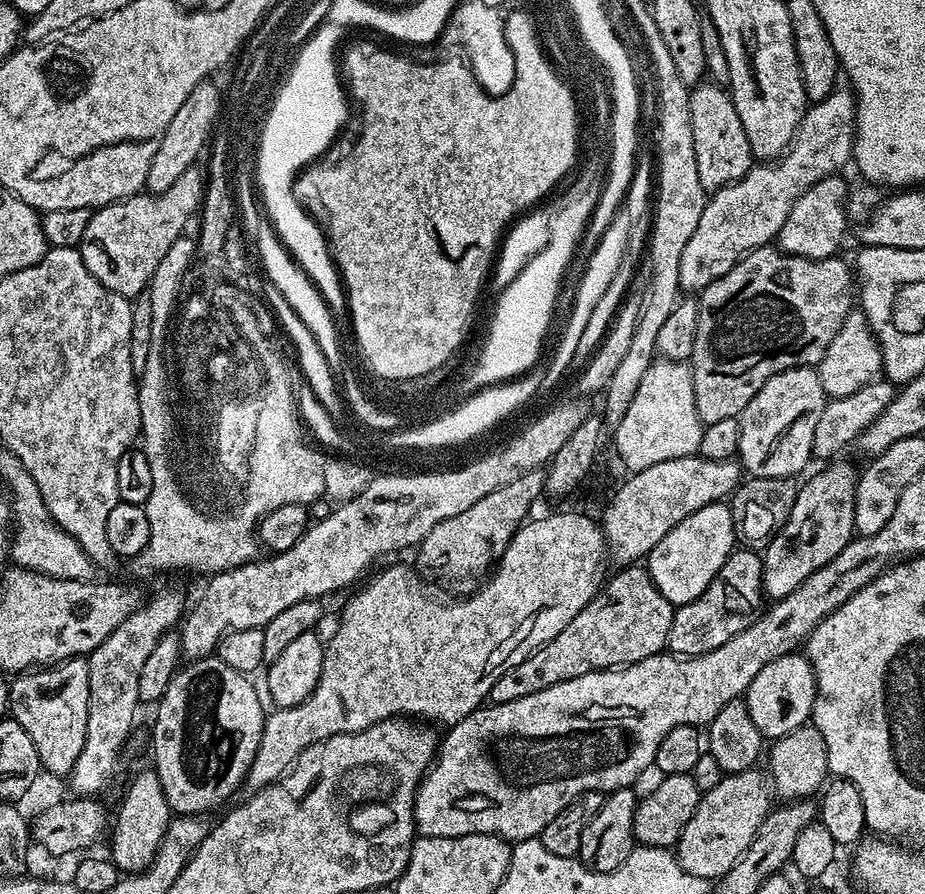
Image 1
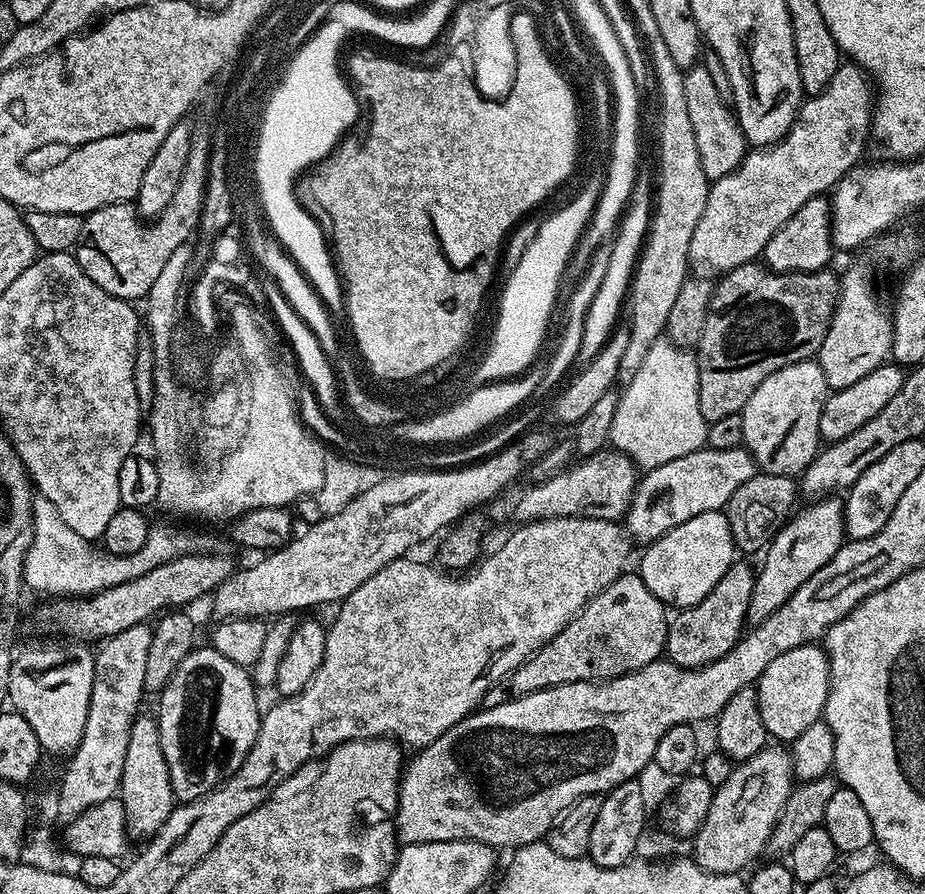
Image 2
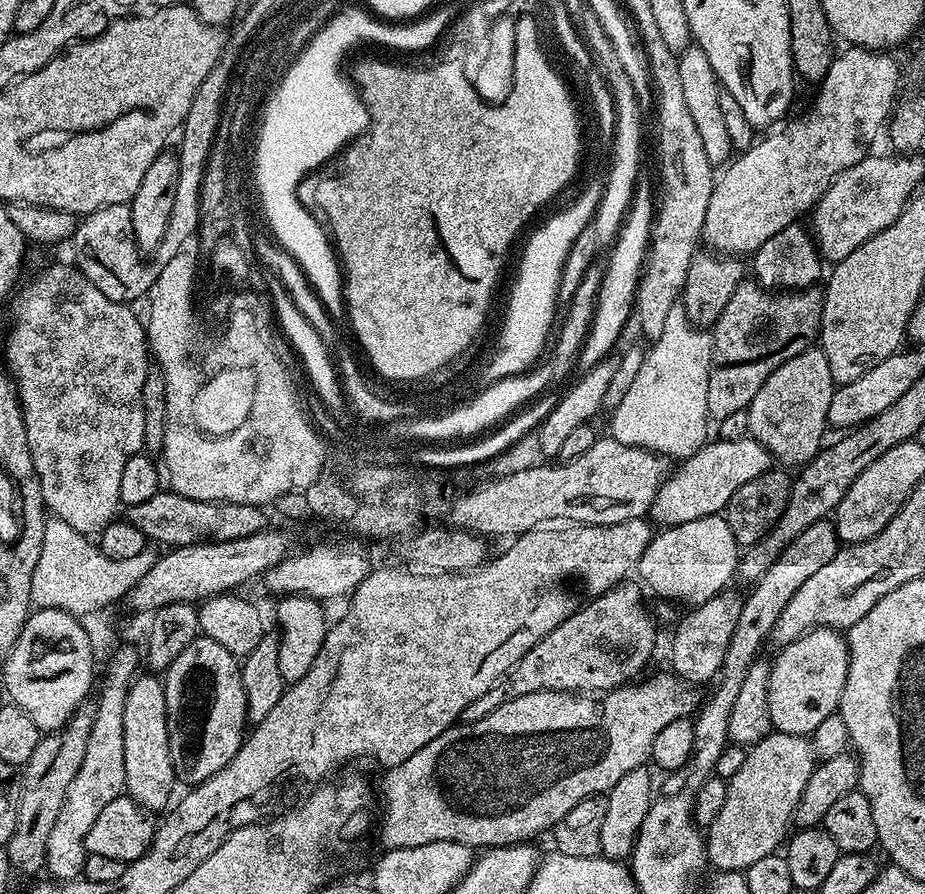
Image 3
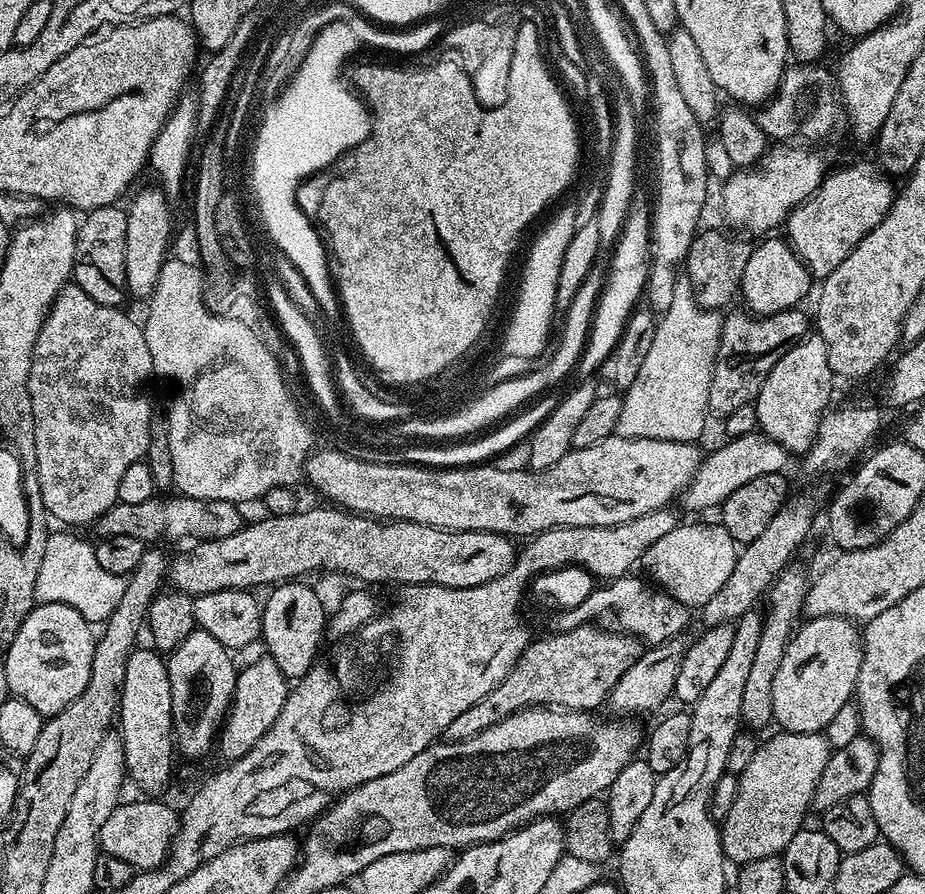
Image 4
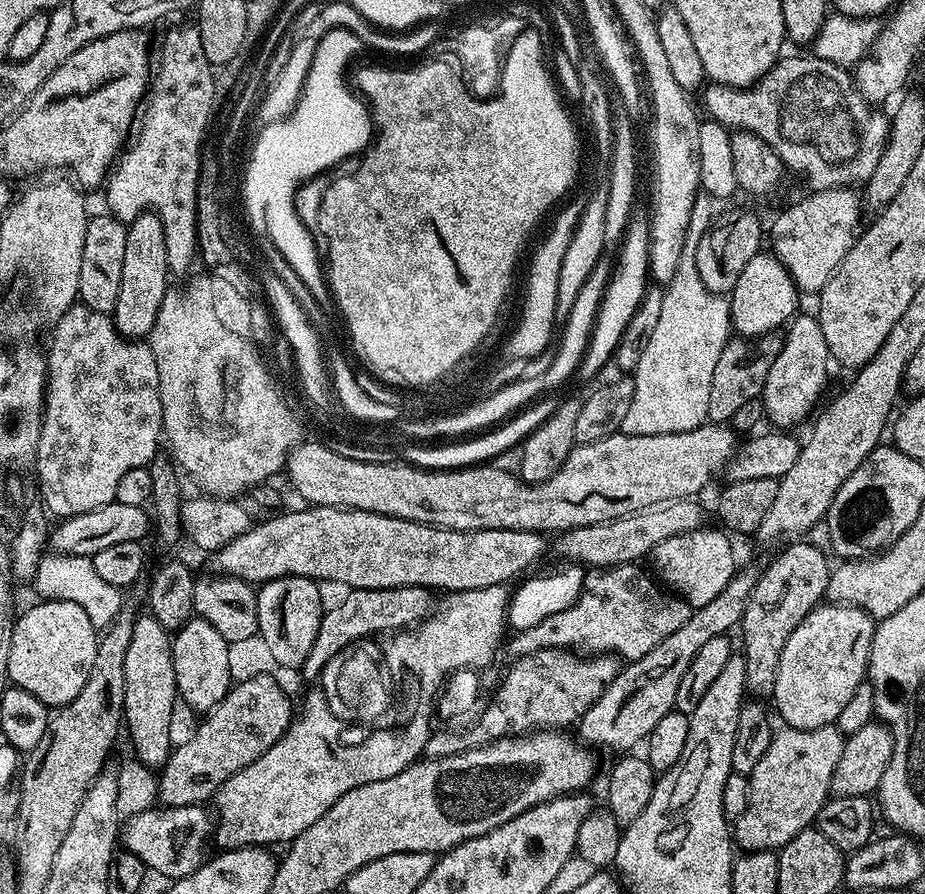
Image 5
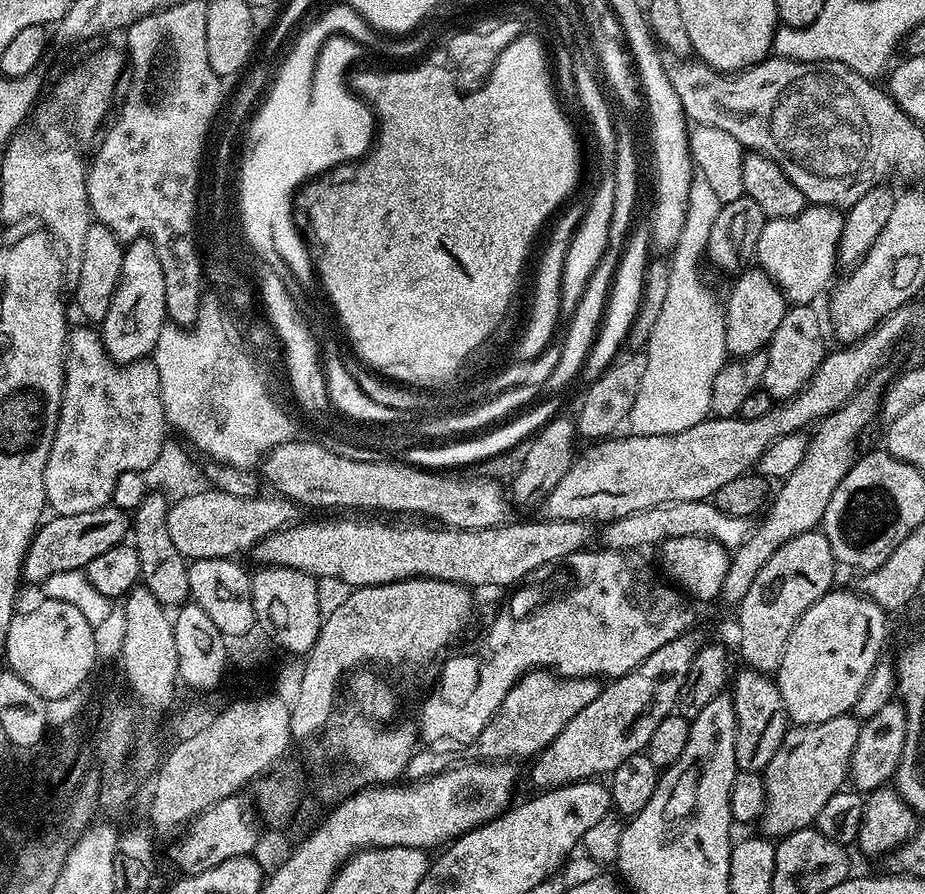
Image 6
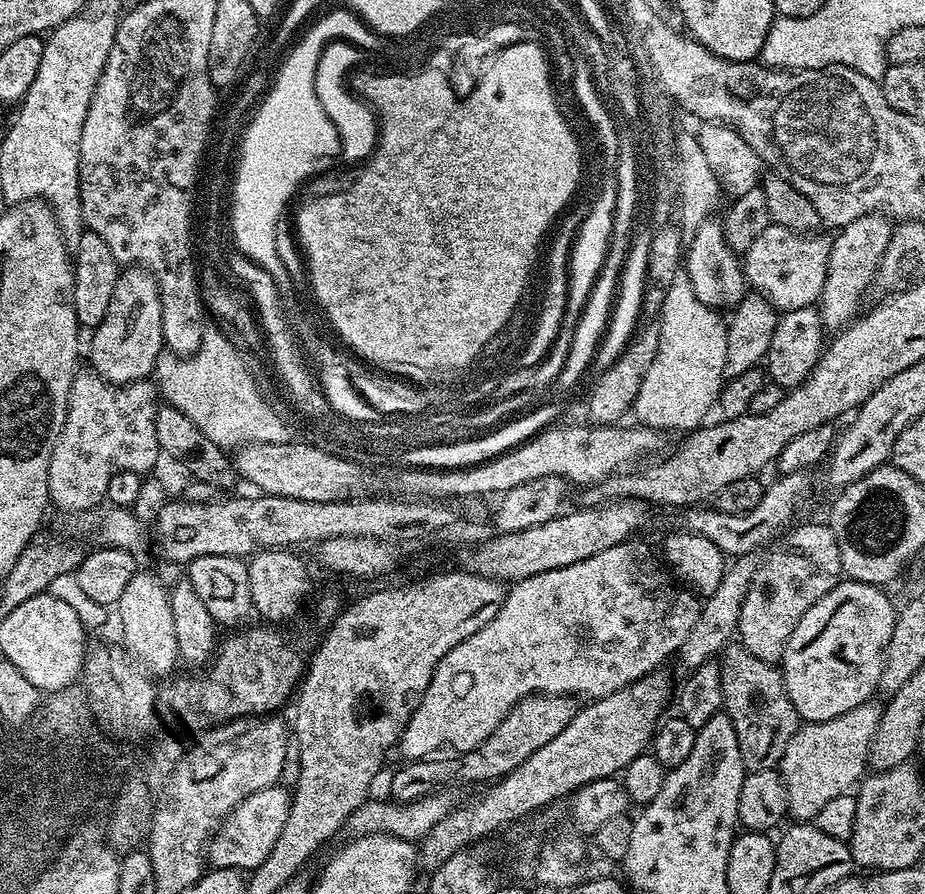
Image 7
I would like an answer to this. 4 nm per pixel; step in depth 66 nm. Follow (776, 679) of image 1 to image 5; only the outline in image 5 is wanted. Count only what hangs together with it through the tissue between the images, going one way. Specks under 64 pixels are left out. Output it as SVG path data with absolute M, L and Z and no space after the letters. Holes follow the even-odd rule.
M824 602L816 607L796 627L794 634L786 642L786 650L782 650L778 662L778 682L774 682L771 699L776 700L776 708L780 711L783 723L790 728L814 730L835 725L836 719L842 714L846 702L854 698L854 690L865 683L868 675L868 659L870 646L876 633L877 621L869 612L861 608L852 608L848 604Z

